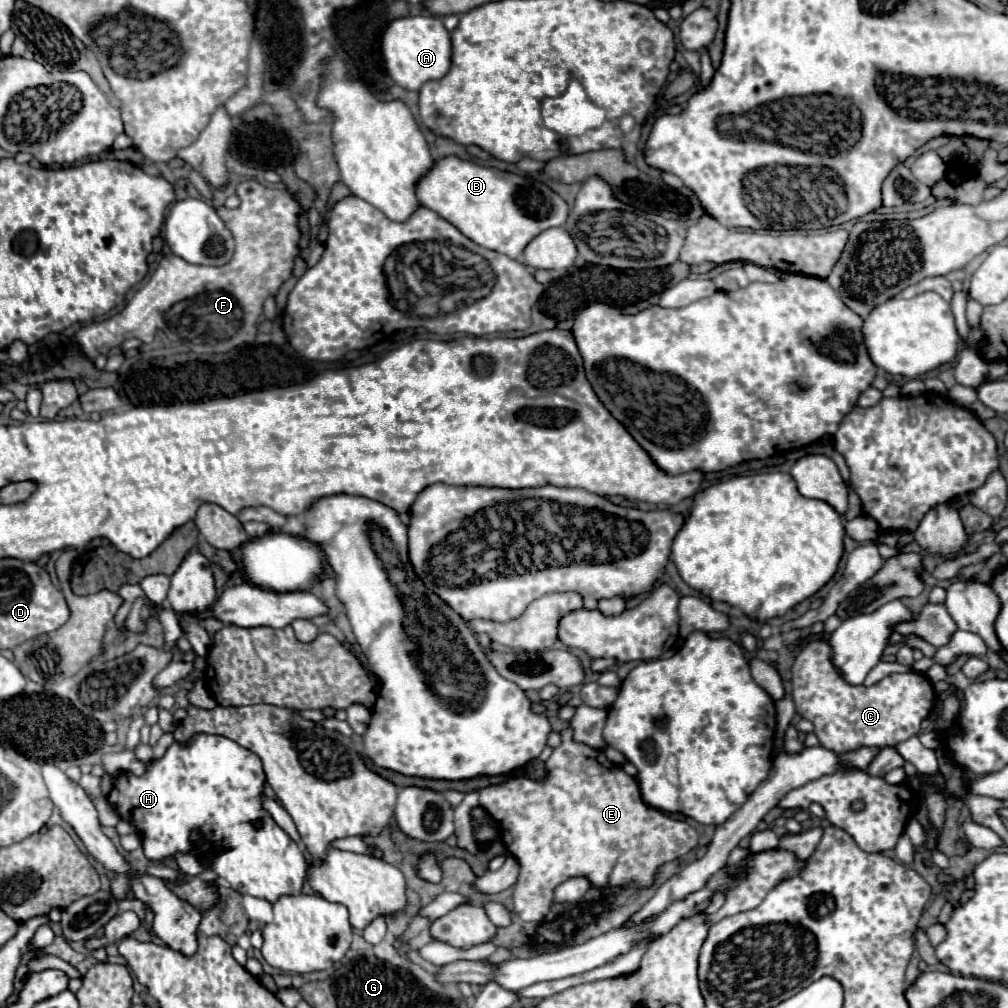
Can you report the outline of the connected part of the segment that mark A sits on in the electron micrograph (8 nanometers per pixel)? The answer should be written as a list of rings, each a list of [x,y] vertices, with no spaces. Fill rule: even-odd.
[[[403,16],[393,20],[381,36],[381,56],[387,74],[407,90],[419,90],[429,80],[439,80],[451,66],[451,38],[437,16]]]

